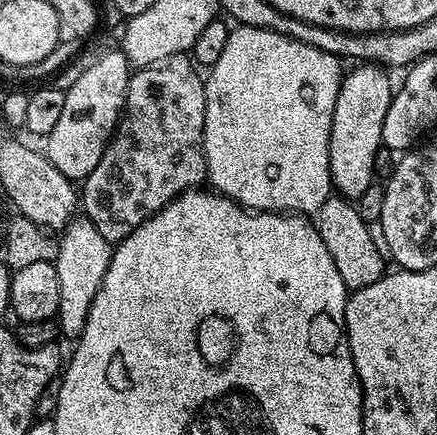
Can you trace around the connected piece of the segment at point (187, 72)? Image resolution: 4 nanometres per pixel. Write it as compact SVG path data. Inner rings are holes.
M188 53L167 56L155 64L134 69L132 73L130 73L129 87L125 93L125 108L121 115L121 121L117 127L117 133L115 137L109 141L109 147L103 152L103 160L99 160L99 164L95 164L95 172L91 172L84 178L83 185L79 190L80 209L83 211L84 217L89 218L91 224L95 224L95 228L99 228L103 240L107 240L114 244L122 242L128 234L135 232L135 228L139 228L139 224L143 224L148 218L158 214L173 198L179 197L185 190L192 190L200 187L202 183L206 181L205 78L202 77L202 75L197 75L197 73L199 73L198 67Z

